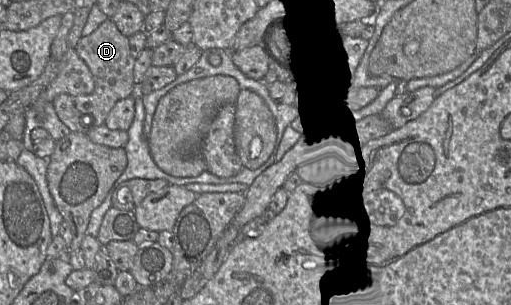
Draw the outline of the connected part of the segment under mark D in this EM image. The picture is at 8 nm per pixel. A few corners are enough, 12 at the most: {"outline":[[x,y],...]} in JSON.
{"outline":[[108,18],[74,47],[91,94],[52,104],[71,132],[103,126],[134,92],[128,37]]}

